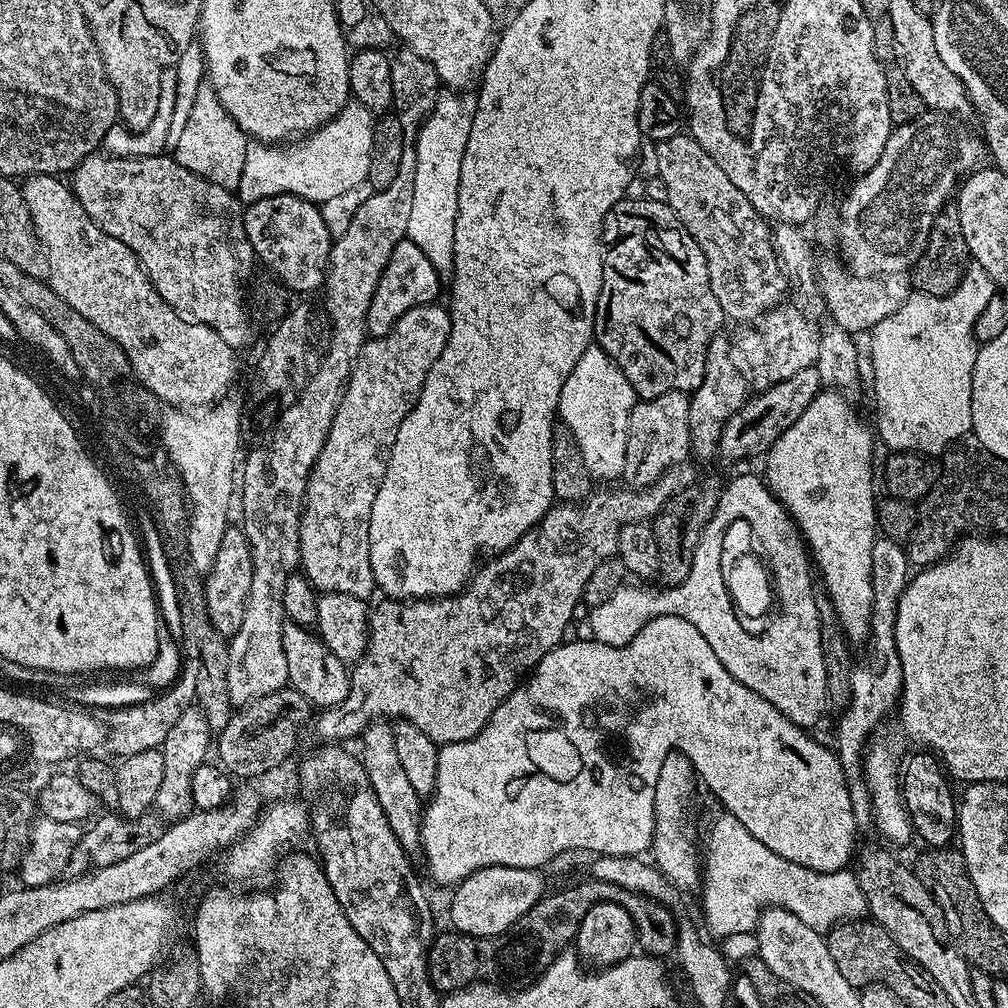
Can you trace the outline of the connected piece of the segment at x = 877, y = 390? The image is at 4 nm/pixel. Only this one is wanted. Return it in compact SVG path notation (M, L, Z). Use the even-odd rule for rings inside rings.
M969 263L969 268L963 269L960 281L956 284L951 292L944 296L935 296L933 292L913 291L907 298L906 302L902 302L902 306L894 313L890 314L890 318L882 318L882 322L878 322L870 329L872 336L872 396L876 399L876 424L874 423L874 432L886 447L892 448L896 454L923 454L925 457L939 457L949 444L953 444L955 440L959 440L961 436L967 436L972 430L972 375L974 374L974 362L976 361L976 353L978 351L978 341L973 335L975 323L983 311L986 310L987 303L990 302L992 296L997 295L997 286L988 275L986 270L978 263Z

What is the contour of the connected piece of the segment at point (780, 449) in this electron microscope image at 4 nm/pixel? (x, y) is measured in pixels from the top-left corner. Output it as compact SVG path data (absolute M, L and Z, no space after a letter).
M828 390L823 393L822 398L817 398L810 402L810 406L806 406L806 410L802 410L802 416L788 430L786 430L766 453L768 461L764 464L764 472L762 471L763 479L766 481L768 488L772 491L773 496L779 500L780 505L788 511L791 516L793 524L800 531L800 535L807 551L810 553L811 563L814 565L815 571L818 573L818 580L824 583L823 591L830 598L830 602L834 606L837 617L840 621L840 628L843 630L845 636L849 641L861 642L867 641L870 636L870 629L872 627L872 606L874 602L874 592L872 586L872 550L874 542L878 538L878 529L876 526L876 505L878 503L878 495L872 489L872 468L868 464L856 465L856 448L860 452L868 452L872 448L872 440L874 444L874 432L871 427L868 428L862 421L856 417L854 409L848 405L847 395L841 394L836 390Z

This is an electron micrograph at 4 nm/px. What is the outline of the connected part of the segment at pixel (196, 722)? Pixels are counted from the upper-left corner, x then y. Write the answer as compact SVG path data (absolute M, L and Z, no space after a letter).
M199 707L187 708L178 718L178 722L175 722L174 726L171 727L170 734L167 734L164 744L159 746L160 753L164 756L162 758L163 773L154 808L161 821L175 822L192 815L196 808L196 803L192 797L194 772L198 770L198 766L202 766L209 759L213 744L214 733L208 725L208 717L200 711Z

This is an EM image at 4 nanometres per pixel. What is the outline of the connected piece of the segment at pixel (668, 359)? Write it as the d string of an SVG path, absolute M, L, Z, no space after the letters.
M625 198L619 200L612 207L611 219L616 220L616 232L624 236L613 248L609 247L604 254L604 269L602 270L602 290L598 298L596 315L600 318L600 335L594 338L595 343L609 356L615 364L626 374L630 386L636 391L640 400L658 398L658 394L667 392L693 393L698 386L702 386L704 367L708 357L708 343L717 337L720 323L725 323L726 317L718 298L714 298L714 290L710 286L708 277L708 263L700 249L700 243L682 226L682 222L672 213L671 208L662 200L650 200L647 198Z

